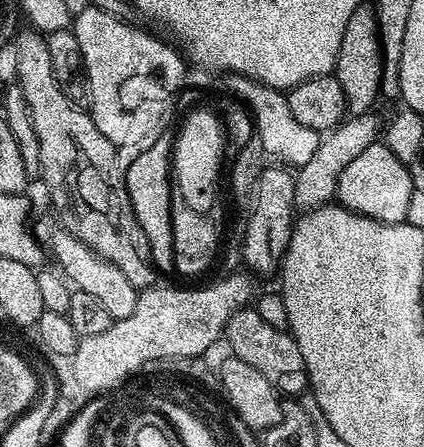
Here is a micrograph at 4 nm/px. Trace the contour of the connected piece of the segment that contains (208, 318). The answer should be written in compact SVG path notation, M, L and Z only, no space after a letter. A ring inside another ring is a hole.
M236 273L224 277L202 289L180 289L178 287L149 287L140 293L138 307L134 315L118 320L103 333L83 337L78 351L72 357L74 374L82 387L103 387L105 392L115 390L133 372L142 367L142 355L130 349L130 341L168 341L168 353L183 353L190 359L192 351L211 350L214 341L223 336L228 321L238 310L245 308L253 298L252 281L249 275ZM114 357L118 359L121 369L114 368Z

